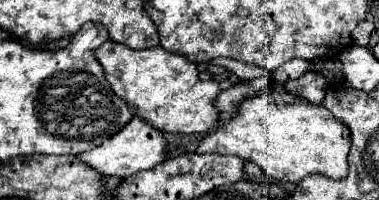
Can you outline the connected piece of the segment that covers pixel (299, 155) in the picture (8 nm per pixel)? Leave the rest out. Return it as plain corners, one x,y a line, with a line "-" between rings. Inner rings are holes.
264,91
254,97
242,99
236,105
236,115
226,123
218,125
216,131
210,131
198,145
198,153
220,153
220,155
236,155
242,159
256,161
264,173
276,181
284,183
300,183
304,177
312,173
322,173
332,179
344,179
348,171
348,153
350,153
350,131
342,123
328,115
322,105
314,105
298,95
288,91

